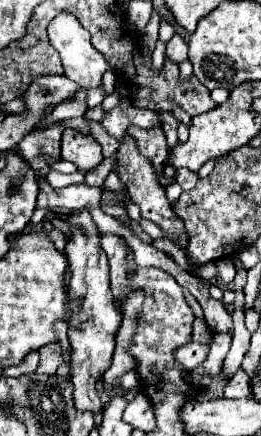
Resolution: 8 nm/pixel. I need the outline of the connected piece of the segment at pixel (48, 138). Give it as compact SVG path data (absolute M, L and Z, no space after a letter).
M55 122L43 130L29 132L19 142L19 152L23 160L35 170L35 174L41 174L41 178L47 178L47 172L51 170L51 164L41 156L51 156L55 160L61 160L61 150L59 150L61 132L63 128Z

